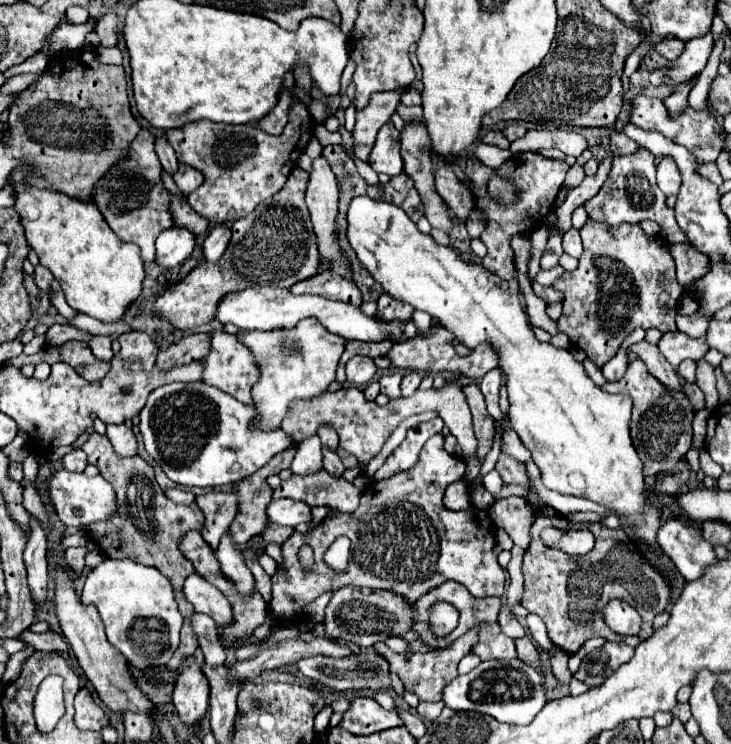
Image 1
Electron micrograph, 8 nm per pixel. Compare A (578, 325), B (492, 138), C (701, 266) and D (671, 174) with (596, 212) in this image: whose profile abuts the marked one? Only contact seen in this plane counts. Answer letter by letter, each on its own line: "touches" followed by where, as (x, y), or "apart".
A: touches (611, 225)
B: apart
C: touches (678, 242)
D: touches (657, 184)

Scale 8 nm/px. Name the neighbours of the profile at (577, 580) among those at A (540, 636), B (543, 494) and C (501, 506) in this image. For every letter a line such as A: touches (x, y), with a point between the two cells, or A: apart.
A: touches (545, 626)
B: touches (562, 515)
C: touches (530, 529)

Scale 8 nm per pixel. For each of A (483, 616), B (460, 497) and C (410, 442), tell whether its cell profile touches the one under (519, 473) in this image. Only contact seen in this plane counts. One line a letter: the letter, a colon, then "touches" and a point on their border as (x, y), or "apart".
A: apart
B: apart
C: apart

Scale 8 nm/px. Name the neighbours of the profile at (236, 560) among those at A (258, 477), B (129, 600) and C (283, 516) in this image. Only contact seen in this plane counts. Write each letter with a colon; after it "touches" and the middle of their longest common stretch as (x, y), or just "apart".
A: touches (232, 537)
B: apart
C: apart

